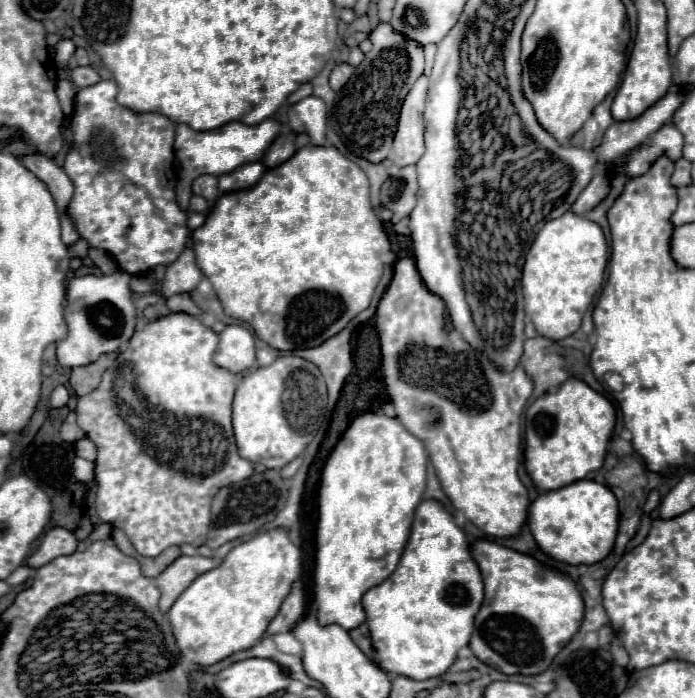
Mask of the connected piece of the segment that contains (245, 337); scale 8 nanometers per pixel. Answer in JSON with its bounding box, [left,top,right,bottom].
[215,326,255,372]

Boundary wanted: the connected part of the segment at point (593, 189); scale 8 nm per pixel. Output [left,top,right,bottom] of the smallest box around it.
[571,174,609,216]

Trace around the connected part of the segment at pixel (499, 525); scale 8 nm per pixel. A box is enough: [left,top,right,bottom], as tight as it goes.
[375,256,533,536]

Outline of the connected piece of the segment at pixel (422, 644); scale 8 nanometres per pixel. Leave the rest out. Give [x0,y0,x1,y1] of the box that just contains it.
[363,500,483,680]

